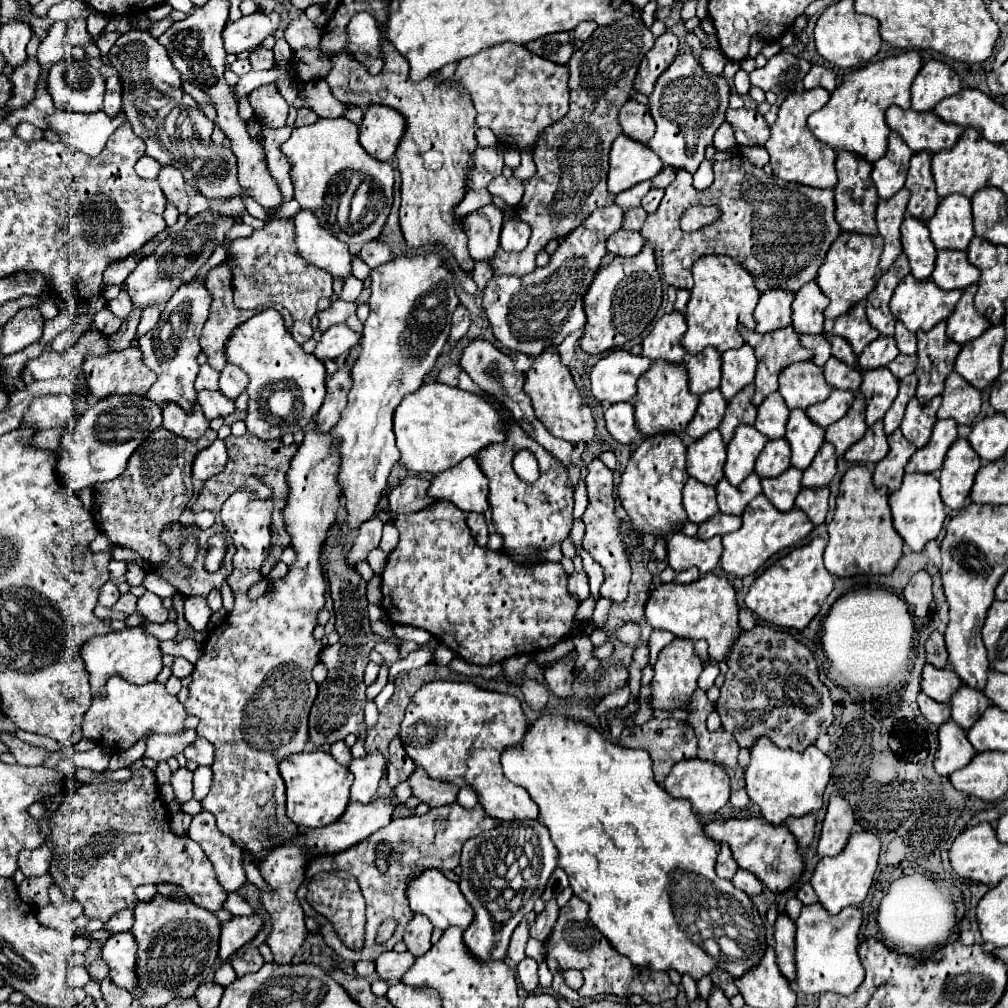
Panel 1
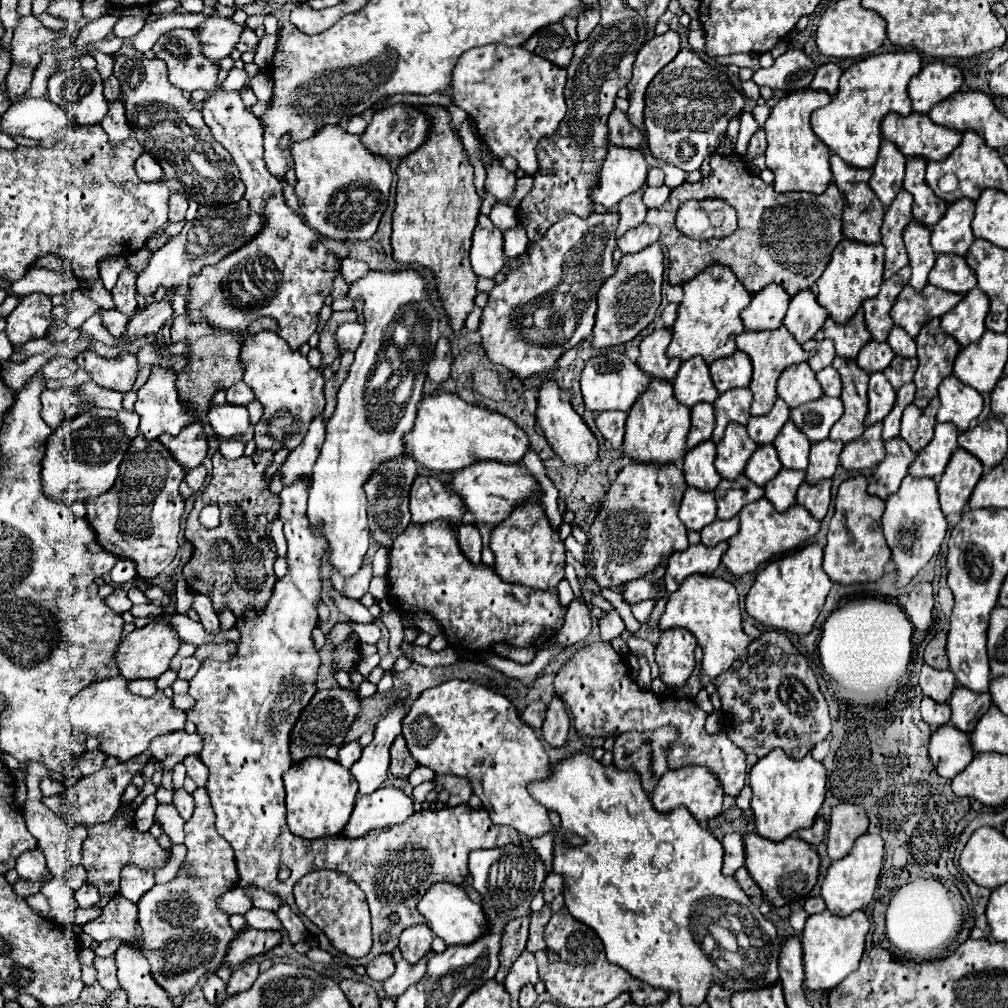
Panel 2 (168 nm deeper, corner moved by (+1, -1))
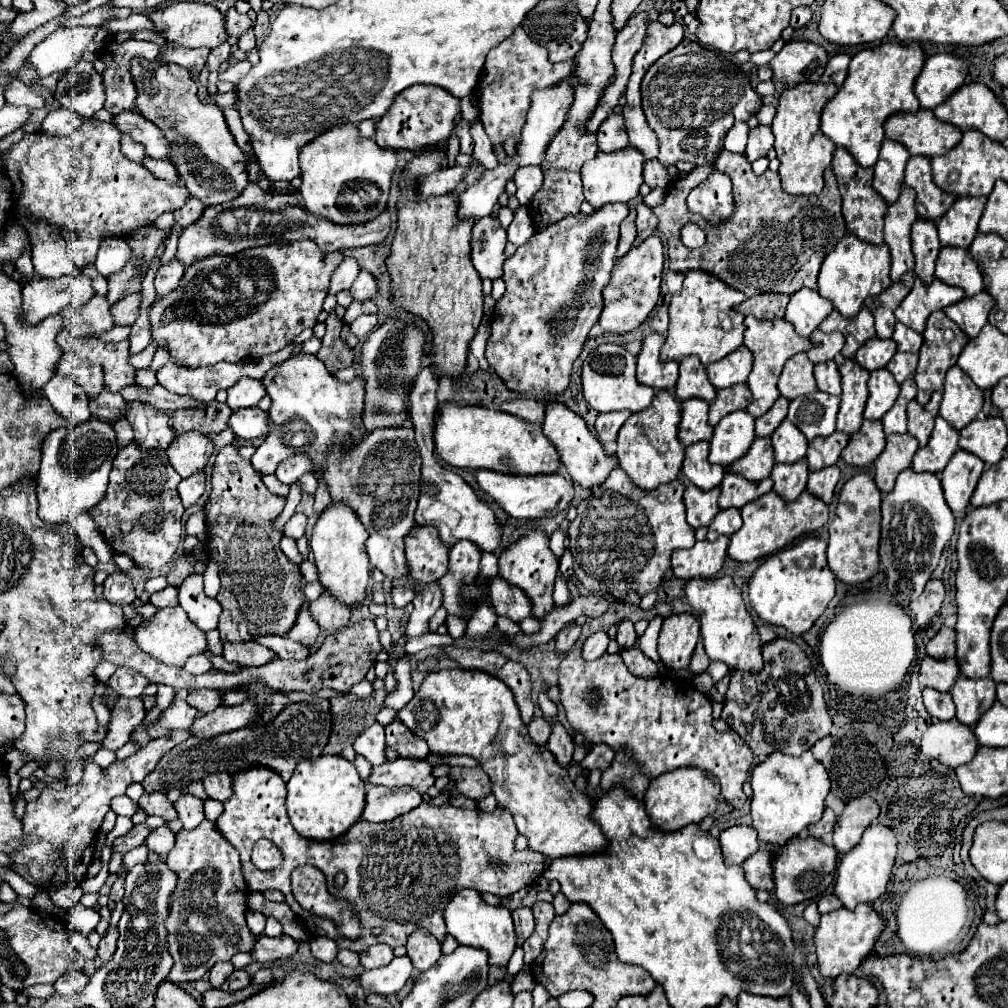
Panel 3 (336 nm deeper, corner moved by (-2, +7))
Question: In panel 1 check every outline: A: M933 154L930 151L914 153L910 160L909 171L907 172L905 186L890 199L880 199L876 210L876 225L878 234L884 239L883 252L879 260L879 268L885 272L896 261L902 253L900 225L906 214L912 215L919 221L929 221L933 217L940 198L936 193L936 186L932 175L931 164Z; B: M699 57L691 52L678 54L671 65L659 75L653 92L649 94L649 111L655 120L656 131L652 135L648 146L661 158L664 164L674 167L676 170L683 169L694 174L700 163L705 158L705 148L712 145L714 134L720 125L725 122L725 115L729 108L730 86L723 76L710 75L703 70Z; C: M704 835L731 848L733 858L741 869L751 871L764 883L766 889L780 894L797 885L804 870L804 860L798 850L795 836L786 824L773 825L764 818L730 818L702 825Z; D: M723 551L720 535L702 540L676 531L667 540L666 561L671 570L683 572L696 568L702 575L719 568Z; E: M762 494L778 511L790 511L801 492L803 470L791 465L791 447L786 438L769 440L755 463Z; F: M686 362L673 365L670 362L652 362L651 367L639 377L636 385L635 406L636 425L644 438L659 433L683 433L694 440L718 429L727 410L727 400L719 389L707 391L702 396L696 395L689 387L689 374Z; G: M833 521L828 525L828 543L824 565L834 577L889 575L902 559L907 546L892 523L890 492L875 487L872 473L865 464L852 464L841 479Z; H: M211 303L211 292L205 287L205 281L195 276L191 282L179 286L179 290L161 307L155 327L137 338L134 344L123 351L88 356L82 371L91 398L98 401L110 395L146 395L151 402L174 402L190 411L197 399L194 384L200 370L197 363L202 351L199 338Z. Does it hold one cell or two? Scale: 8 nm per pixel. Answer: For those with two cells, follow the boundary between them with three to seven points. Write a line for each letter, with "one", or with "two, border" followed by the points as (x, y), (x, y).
A: two, border (905, 186), (909, 192), (905, 210), (907, 212)
B: one
C: one
D: one
E: two, border (792, 466), (789, 466), (777, 476), (761, 478)
F: two, border (700, 396), (693, 416), (684, 427), (684, 431)
G: one
H: two, border (135, 342), (142, 352), (144, 363), (155, 373), (155, 380), (146, 394)

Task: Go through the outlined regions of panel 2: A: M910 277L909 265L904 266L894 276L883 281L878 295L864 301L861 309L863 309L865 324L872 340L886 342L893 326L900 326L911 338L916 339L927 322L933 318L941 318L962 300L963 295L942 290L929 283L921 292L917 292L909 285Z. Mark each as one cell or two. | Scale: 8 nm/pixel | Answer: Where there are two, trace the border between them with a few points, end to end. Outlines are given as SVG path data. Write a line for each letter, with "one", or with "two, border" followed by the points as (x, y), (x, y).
A: two, border (908, 285), (899, 292), (891, 307), (890, 317), (895, 325)

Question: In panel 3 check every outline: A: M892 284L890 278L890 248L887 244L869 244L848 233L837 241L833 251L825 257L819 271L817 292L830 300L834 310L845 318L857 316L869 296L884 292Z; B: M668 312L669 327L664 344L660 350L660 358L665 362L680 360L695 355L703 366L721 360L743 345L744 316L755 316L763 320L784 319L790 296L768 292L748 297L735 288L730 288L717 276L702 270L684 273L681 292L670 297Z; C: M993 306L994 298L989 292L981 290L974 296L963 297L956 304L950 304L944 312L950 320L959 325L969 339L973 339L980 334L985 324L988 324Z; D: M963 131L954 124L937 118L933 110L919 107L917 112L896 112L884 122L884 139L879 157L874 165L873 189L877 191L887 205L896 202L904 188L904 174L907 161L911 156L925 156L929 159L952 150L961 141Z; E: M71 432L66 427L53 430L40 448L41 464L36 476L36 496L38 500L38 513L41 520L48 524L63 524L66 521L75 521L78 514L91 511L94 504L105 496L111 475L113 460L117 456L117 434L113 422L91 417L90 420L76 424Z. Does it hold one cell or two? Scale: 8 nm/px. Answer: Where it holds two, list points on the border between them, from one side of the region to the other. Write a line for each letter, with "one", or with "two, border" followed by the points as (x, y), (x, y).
A: one
B: two, border (748, 297), (735, 308), (744, 315)
C: one
D: two, border (884, 139), (894, 139), (901, 143), (911, 155)
E: one

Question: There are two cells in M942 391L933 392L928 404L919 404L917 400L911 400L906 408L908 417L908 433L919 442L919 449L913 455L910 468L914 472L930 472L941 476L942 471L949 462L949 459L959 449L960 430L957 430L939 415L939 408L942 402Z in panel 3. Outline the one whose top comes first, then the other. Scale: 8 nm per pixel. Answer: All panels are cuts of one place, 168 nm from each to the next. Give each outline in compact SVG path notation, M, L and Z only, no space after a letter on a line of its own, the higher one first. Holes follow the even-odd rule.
M942 391L933 392L928 404L919 404L917 400L911 400L906 408L908 417L908 433L924 447L929 442L933 433L935 419L939 415L939 408L942 402Z
M937 415L929 442L924 447L917 449L910 468L914 472L930 472L941 476L951 456L960 448L959 432L960 430L955 429L942 416Z

